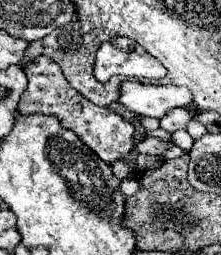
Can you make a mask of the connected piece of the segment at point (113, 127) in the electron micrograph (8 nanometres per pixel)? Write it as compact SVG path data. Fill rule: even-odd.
M39 56L25 72L29 78L29 86L19 100L21 116L29 116L29 114L55 116L63 128L75 132L79 140L85 146L89 146L89 150L93 150L107 164L129 158L135 146L135 126L131 122L125 122L123 118L119 118L117 114L109 112L103 106L95 106L85 96L81 96L77 90L73 90L67 84L65 76L61 74L61 68L57 68L53 60L47 60L47 56Z

